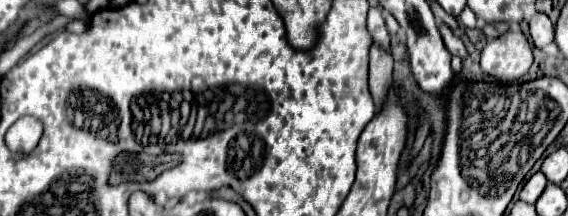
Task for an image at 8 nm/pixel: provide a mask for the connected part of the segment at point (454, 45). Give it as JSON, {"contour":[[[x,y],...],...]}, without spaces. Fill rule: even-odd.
{"contour":[[[441,24],[441,26],[439,26],[439,30],[441,30],[441,36],[443,36],[443,42],[445,42],[447,50],[449,50],[453,56],[459,56],[459,58],[463,60],[463,64],[465,64],[465,62],[467,62],[467,56],[469,56],[469,52],[467,52],[465,44],[461,42],[461,38],[459,38],[459,36],[455,36],[455,34],[451,32],[451,28],[449,28],[449,26],[445,26],[445,24]]]}

